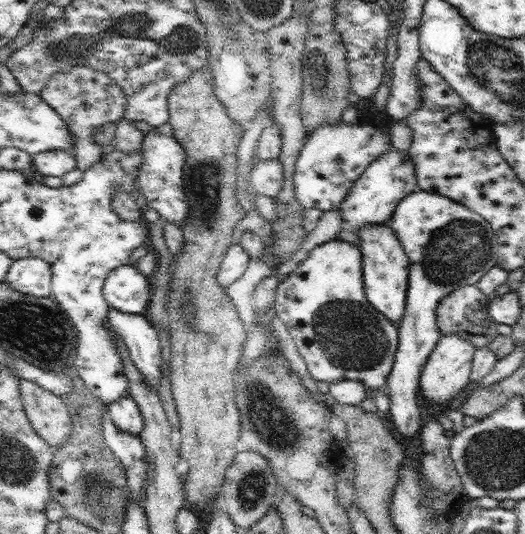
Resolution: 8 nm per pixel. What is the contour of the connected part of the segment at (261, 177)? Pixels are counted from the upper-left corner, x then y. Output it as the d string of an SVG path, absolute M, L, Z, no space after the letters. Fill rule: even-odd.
M279 158L273 160L259 160L250 171L250 183L255 189L255 193L269 197L276 197L283 189L283 164Z

